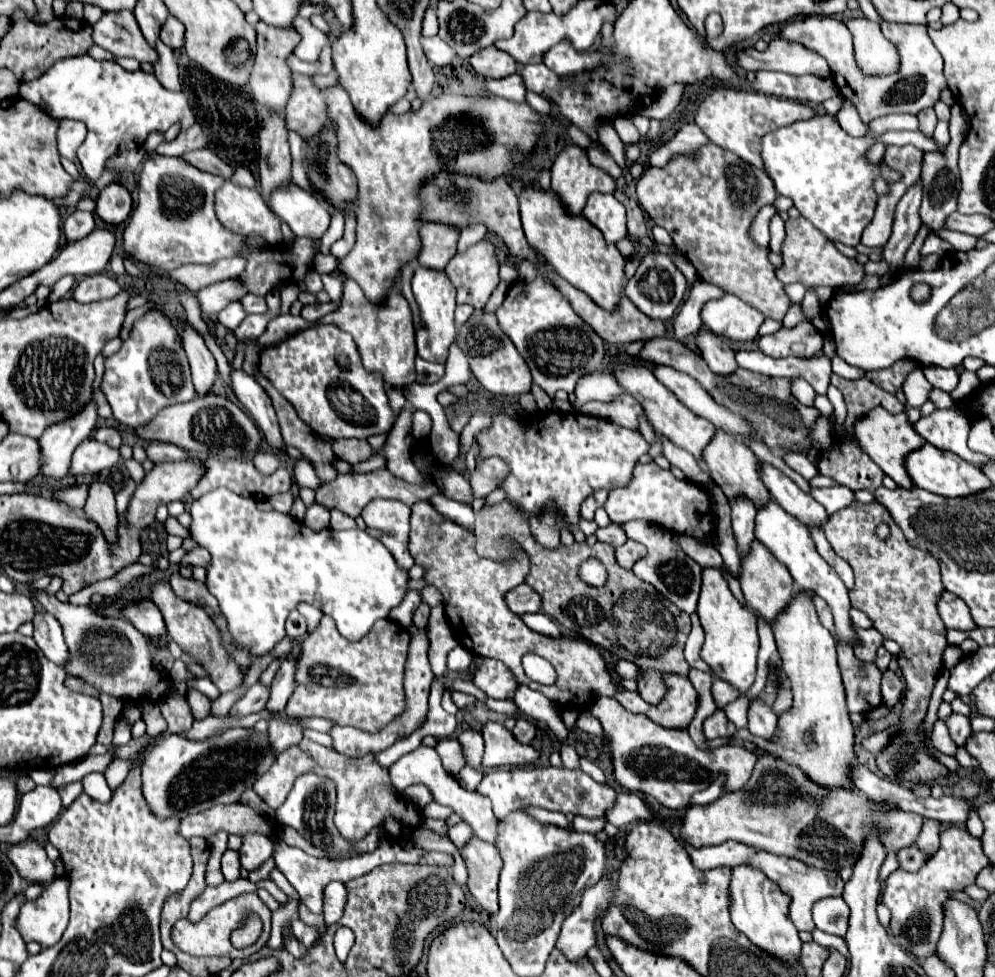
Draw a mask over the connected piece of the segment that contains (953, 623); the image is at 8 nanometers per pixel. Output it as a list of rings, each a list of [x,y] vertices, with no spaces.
[[[944,590],[940,594],[936,606],[938,606],[938,614],[940,614],[946,628],[970,630],[976,626],[976,624],[972,624],[972,616],[970,616],[968,606],[960,598],[956,598],[952,592]]]

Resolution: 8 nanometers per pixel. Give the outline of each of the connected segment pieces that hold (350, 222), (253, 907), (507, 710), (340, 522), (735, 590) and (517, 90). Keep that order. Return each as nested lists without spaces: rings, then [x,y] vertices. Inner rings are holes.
[[[348,210],[346,212],[346,230],[344,230],[344,236],[330,246],[330,254],[334,258],[344,258],[352,250],[354,242],[356,242],[356,218],[354,218],[354,212]]]
[[[256,892],[240,894],[240,896],[236,896],[236,898],[232,898],[232,900],[224,902],[224,904],[220,904],[218,908],[210,910],[198,924],[184,924],[184,920],[182,920],[182,922],[176,922],[176,926],[174,926],[174,930],[172,930],[172,940],[174,940],[174,944],[176,944],[180,950],[184,950],[186,954],[192,954],[192,956],[248,958],[250,954],[258,952],[260,948],[266,946],[266,942],[268,942],[268,938],[270,938],[270,914],[272,914],[272,912],[270,912],[268,906],[258,898]],[[248,912],[256,912],[256,914],[260,916],[260,920],[262,920],[262,924],[264,924],[264,930],[262,930],[262,936],[258,938],[256,944],[252,944],[250,948],[244,948],[244,950],[236,950],[236,948],[230,944],[230,934],[232,934],[232,930],[244,926]]]
[[[488,698],[488,706],[500,714],[506,714],[506,716],[516,716],[516,706],[514,702],[510,700],[492,700]]]
[[[330,510],[330,514],[332,514],[332,518],[330,518],[330,528],[334,528],[334,530],[348,530],[348,528],[356,528],[354,518],[346,516],[344,512],[340,512],[340,510]]]
[[[722,566],[721,569],[724,573],[725,578],[728,581],[729,588],[732,591],[733,595],[742,605],[744,605],[745,600],[744,600],[744,595],[740,586],[739,578],[733,577],[732,575],[728,574],[730,572],[725,566]]]
[[[510,74],[508,78],[500,78],[500,80],[484,80],[484,88],[488,94],[498,96],[498,98],[506,98],[514,102],[526,100],[526,90],[518,74]]]

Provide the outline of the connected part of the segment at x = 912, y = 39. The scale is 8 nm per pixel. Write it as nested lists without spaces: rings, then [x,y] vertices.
[[[808,16],[802,20],[794,20],[782,26],[778,38],[788,42],[798,42],[804,48],[822,56],[828,64],[840,93],[854,103],[860,112],[864,124],[872,122],[874,118],[896,114],[896,112],[912,112],[916,110],[916,100],[920,100],[920,110],[932,108],[940,100],[940,92],[946,90],[946,78],[942,72],[942,58],[936,46],[932,44],[926,26],[920,24],[896,24],[896,22],[882,22],[882,34],[898,48],[900,54],[900,68],[888,76],[864,76],[854,60],[852,48],[852,34],[844,22],[836,18],[820,18]]]

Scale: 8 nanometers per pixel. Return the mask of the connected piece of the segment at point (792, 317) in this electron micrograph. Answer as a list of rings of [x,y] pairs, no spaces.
[[[792,303],[788,314],[786,314],[782,320],[782,324],[784,324],[784,328],[792,328],[794,324],[798,324],[798,322],[802,322],[802,320],[804,320],[804,314],[802,314],[800,304]]]

